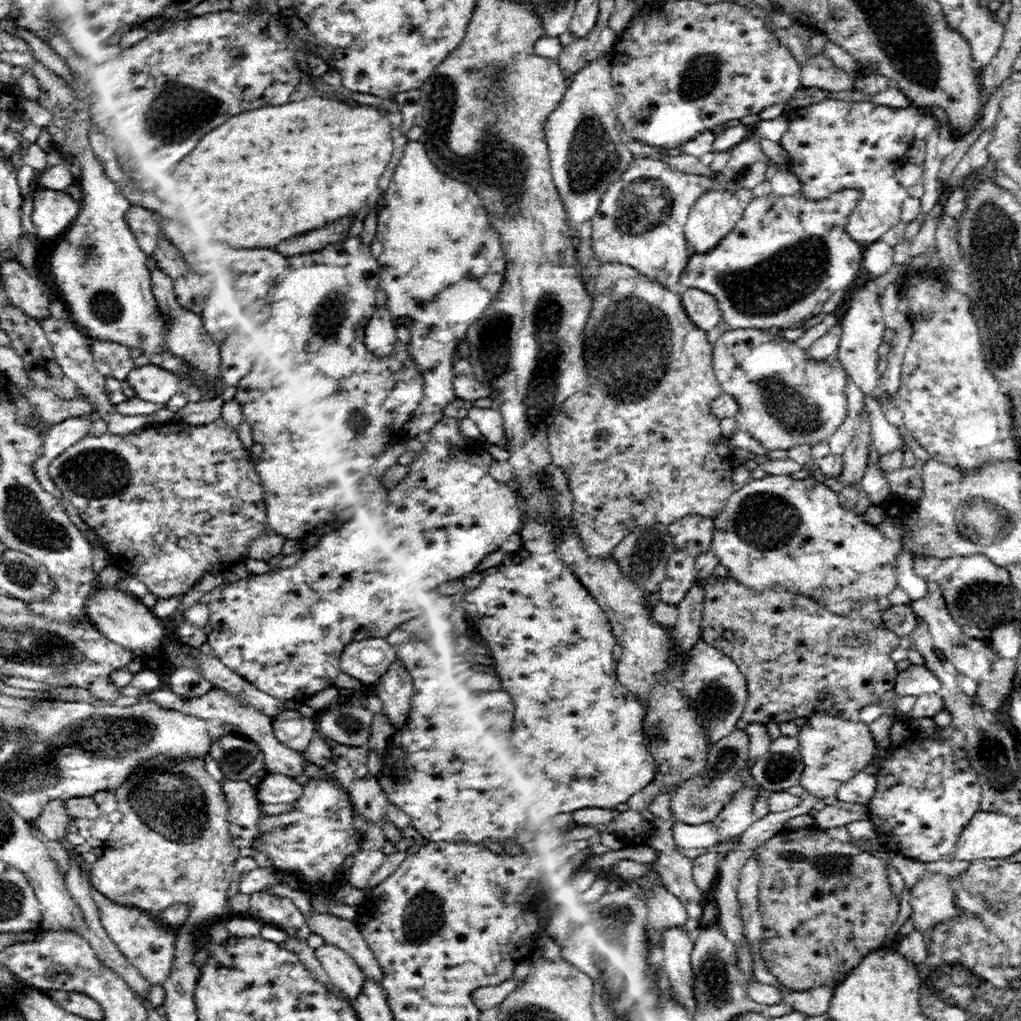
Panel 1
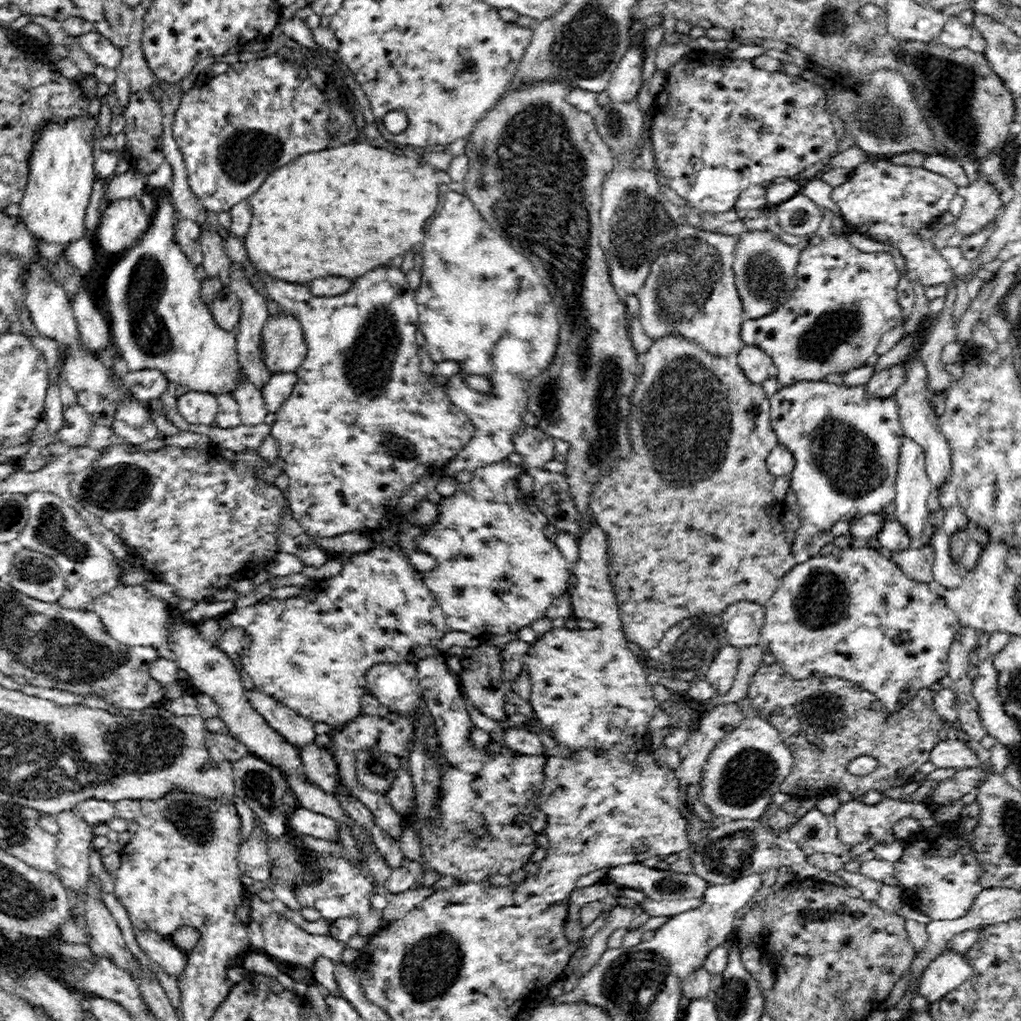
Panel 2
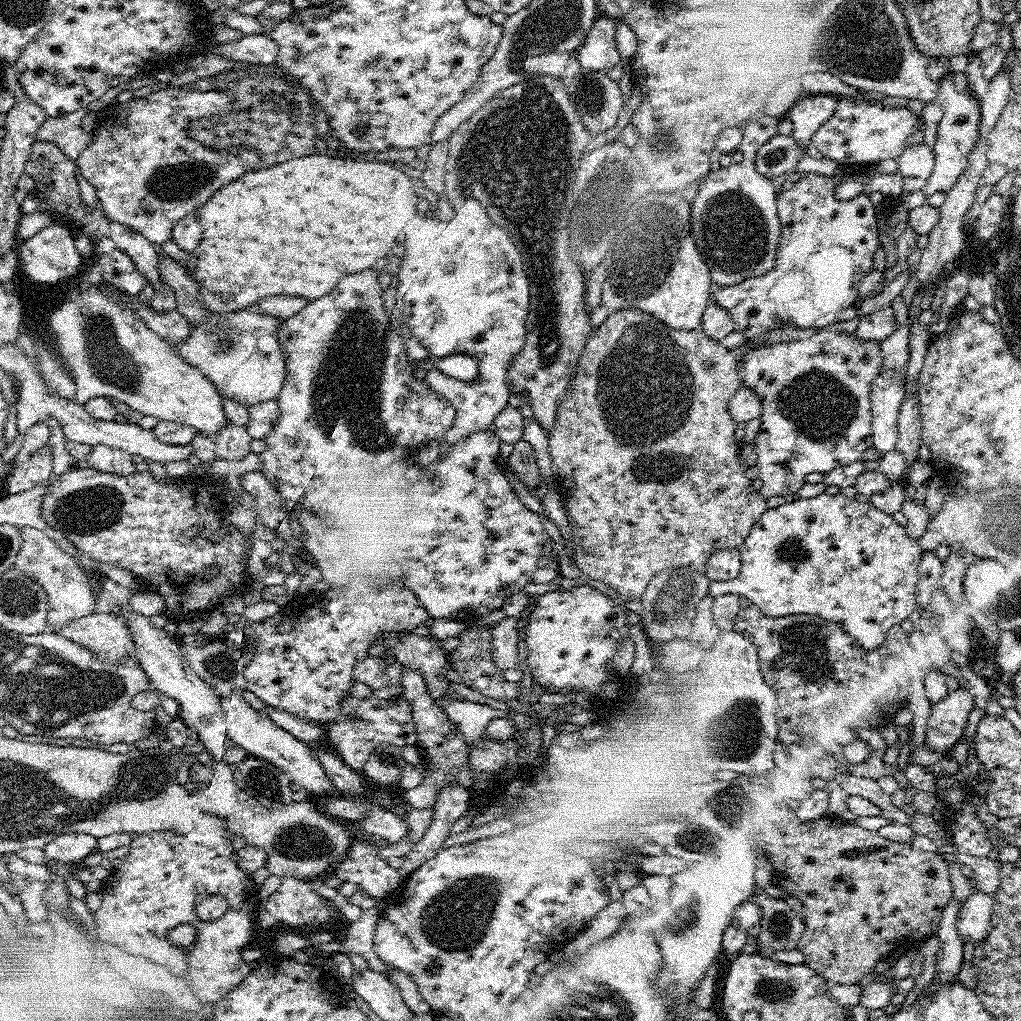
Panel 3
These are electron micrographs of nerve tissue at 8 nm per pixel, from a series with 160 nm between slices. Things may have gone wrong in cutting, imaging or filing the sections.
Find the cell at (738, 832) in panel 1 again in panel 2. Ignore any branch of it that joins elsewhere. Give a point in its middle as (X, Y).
(644, 984)

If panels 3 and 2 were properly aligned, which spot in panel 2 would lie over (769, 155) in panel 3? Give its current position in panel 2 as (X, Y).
(800, 211)

